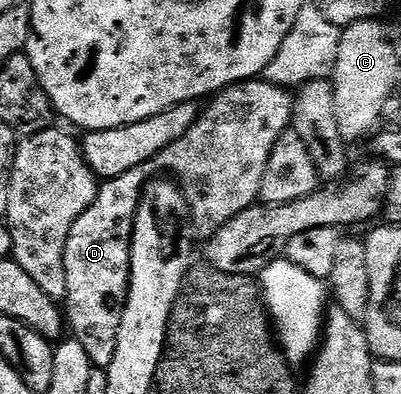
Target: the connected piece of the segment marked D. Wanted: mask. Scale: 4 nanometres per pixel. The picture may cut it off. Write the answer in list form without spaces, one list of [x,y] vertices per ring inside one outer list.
[[[266,78],[243,80],[240,84],[231,84],[222,92],[210,97],[208,108],[200,111],[197,122],[173,142],[159,156],[149,162],[129,170],[112,180],[100,183],[99,193],[95,196],[93,206],[73,222],[73,230],[69,230],[69,238],[65,242],[65,324],[70,335],[89,354],[92,365],[106,368],[113,362],[113,350],[117,350],[117,330],[121,326],[121,314],[127,301],[127,291],[131,285],[131,231],[135,225],[135,215],[139,199],[143,193],[143,185],[148,180],[158,177],[164,168],[166,175],[174,179],[182,190],[187,205],[191,208],[191,223],[200,237],[206,238],[217,234],[229,218],[241,214],[241,210],[250,208],[259,200],[261,178],[265,178],[265,170],[274,147],[293,124],[295,115],[295,96],[288,89],[270,84]]]

